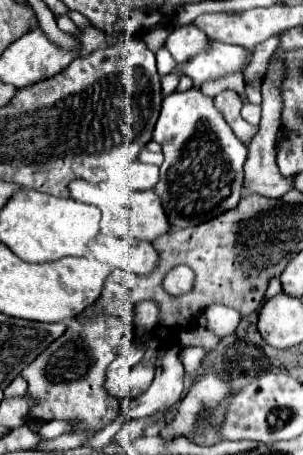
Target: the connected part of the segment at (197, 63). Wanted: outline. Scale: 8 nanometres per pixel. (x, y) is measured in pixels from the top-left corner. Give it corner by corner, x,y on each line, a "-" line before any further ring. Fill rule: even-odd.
213,41
213,49
209,53
197,55
189,63
181,65
179,71
193,79
193,87
201,87
209,79
215,81
227,73
243,73
247,59
249,59
247,49

